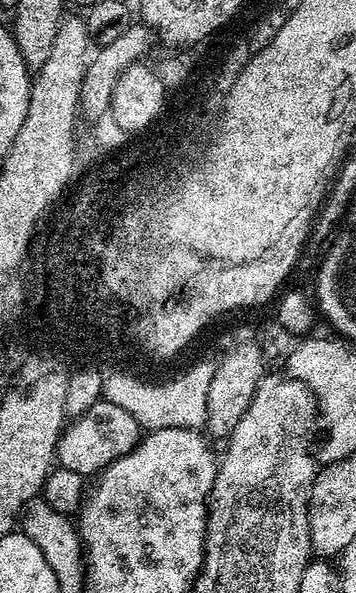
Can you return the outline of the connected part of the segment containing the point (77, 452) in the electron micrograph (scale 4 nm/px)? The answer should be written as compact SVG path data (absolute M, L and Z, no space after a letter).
M104 398L64 427L63 435L59 438L57 464L65 470L73 470L73 474L91 478L117 462L117 458L133 451L140 439L141 425L134 415Z

